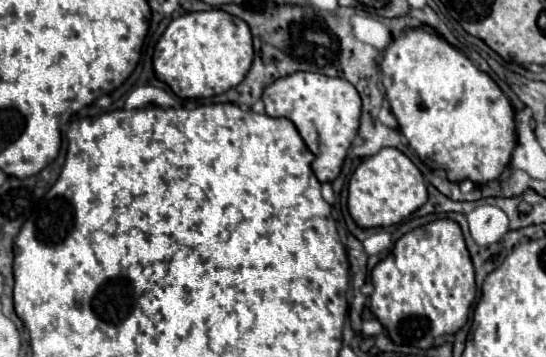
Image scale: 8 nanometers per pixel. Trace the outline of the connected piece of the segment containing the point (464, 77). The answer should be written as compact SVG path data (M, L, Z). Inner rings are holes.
M426 29L404 31L400 39L392 41L380 59L380 71L384 75L382 83L386 99L398 119L398 129L428 167L444 171L452 183L470 179L476 185L484 185L500 179L504 169L510 165L516 147L516 111L490 75L476 69L468 57L456 51L438 33Z

